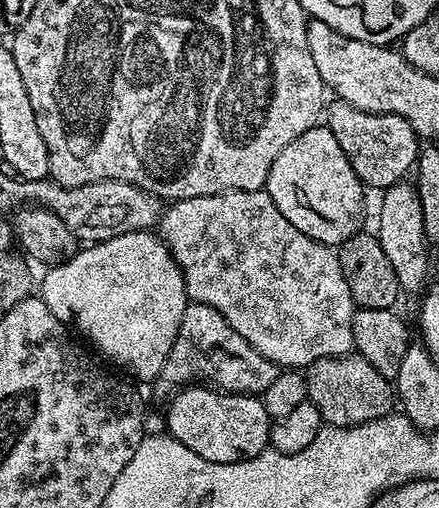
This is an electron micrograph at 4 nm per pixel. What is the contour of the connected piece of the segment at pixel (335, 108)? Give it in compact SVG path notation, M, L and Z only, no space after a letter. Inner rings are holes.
M339 100L333 101L326 110L326 124L330 132L334 132L334 140L342 147L342 152L346 152L346 160L350 160L350 168L364 183L365 187L376 189L376 192L383 192L395 182L407 179L410 171L416 165L416 159L422 149L422 142L414 132L414 128L405 118L397 114L371 114L365 110L354 108L348 102Z

